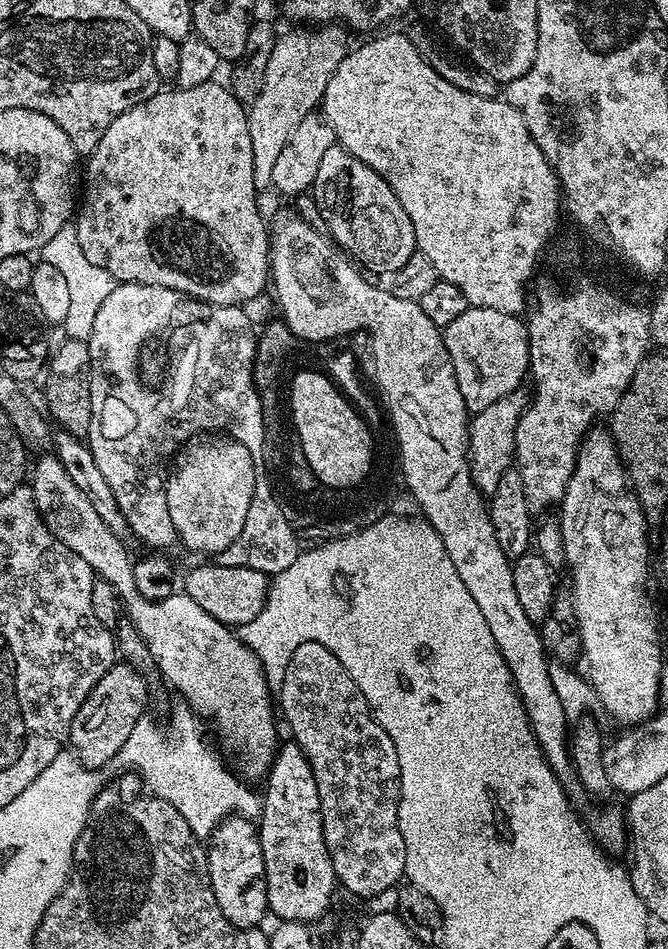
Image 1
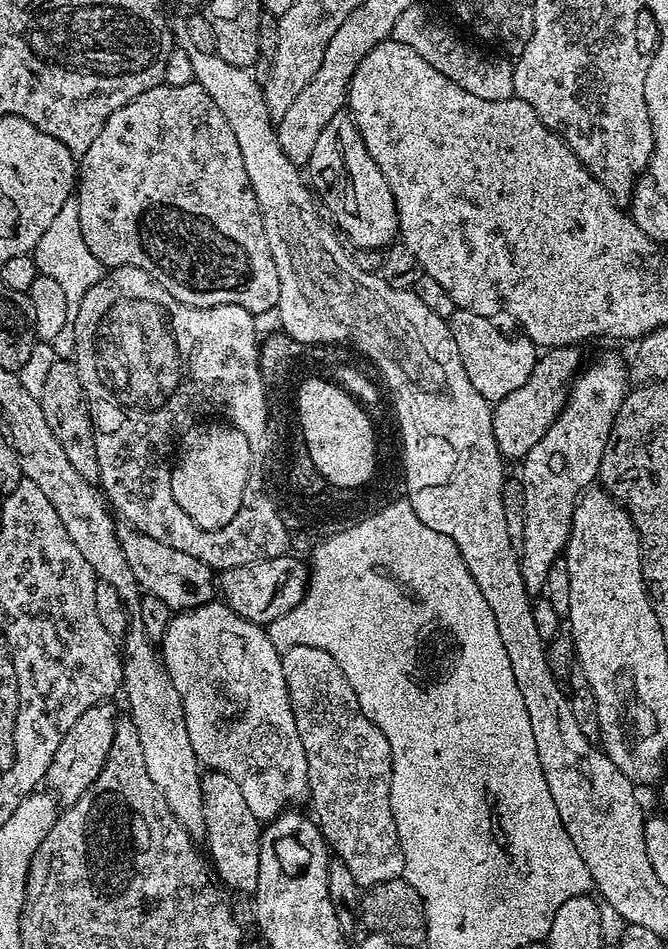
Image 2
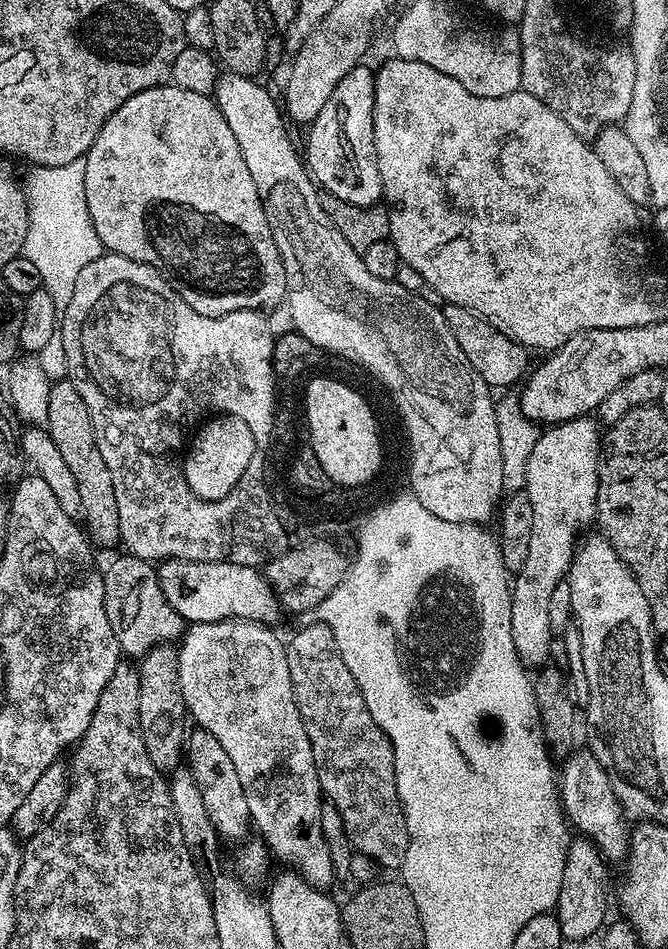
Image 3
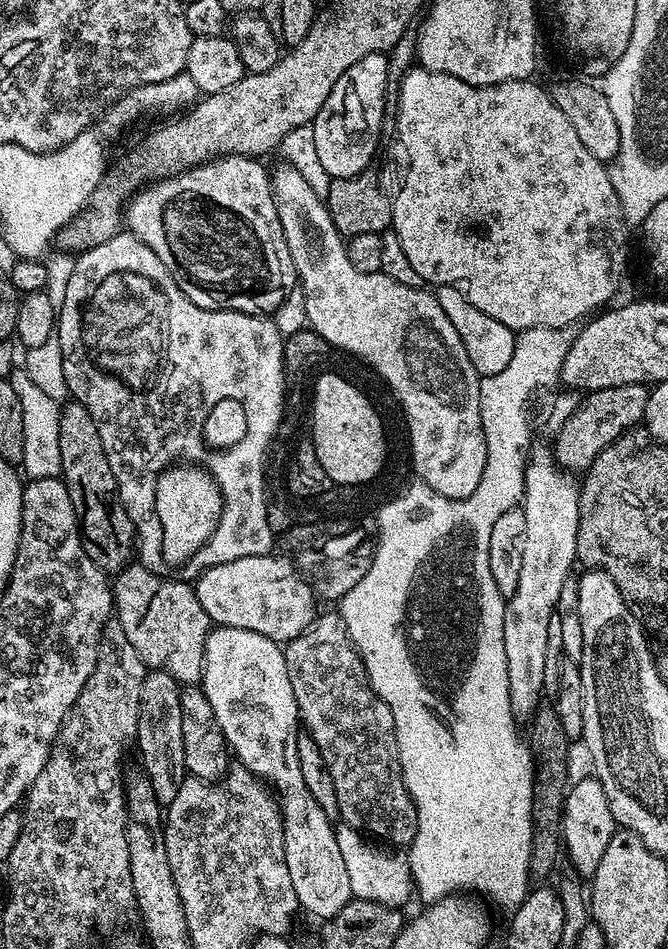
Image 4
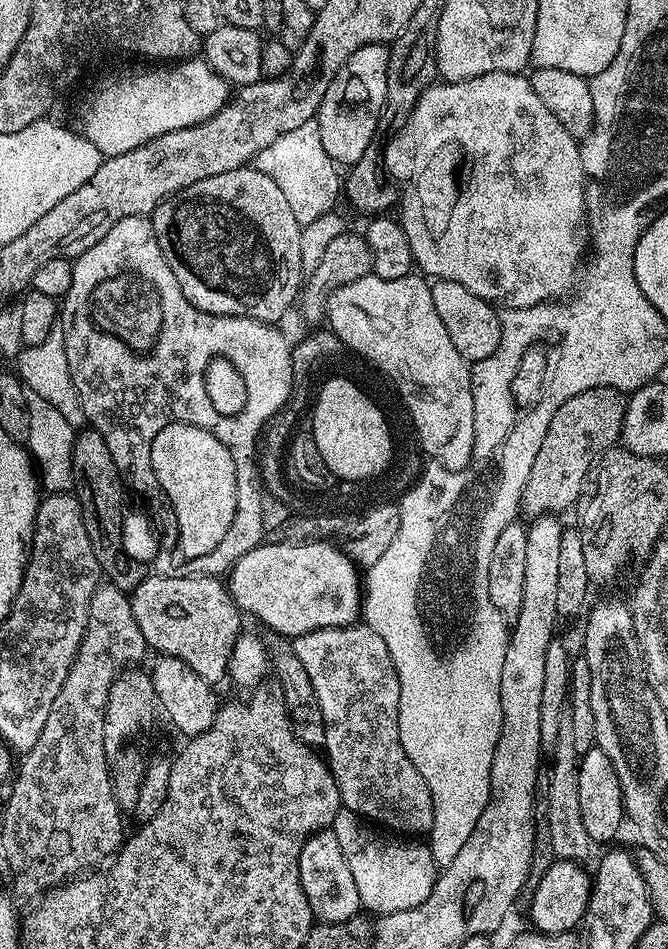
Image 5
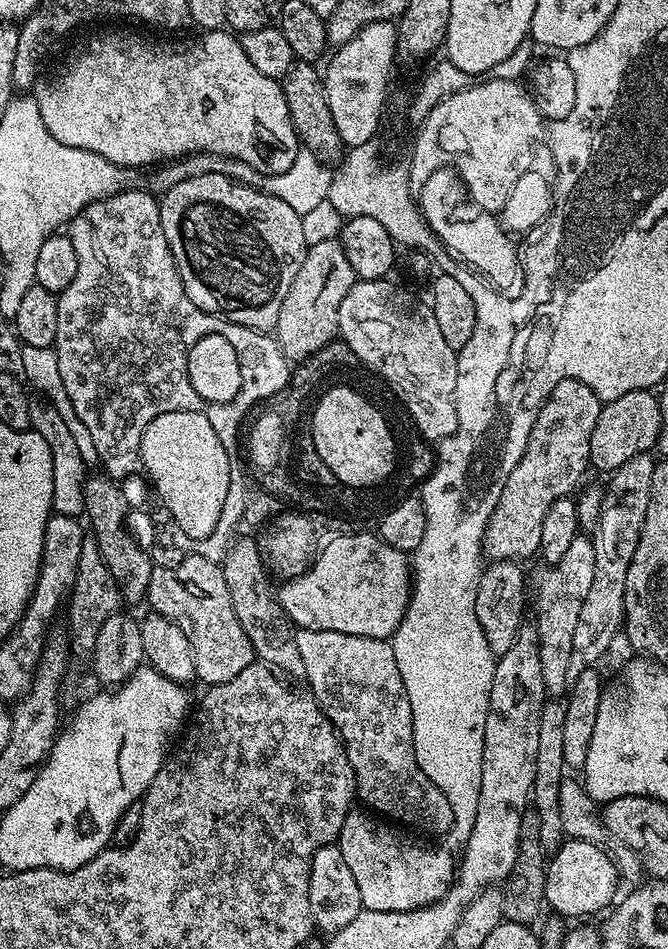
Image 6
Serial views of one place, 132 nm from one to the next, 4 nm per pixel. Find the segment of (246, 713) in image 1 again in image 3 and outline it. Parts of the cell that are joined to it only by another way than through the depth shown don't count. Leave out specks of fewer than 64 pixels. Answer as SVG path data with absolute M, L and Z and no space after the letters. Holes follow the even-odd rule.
M219 620L209 624L188 624L186 631L179 641L178 651L180 661L178 662L178 682L182 686L182 698L187 715L196 719L195 723L206 729L222 745L222 750L230 754L230 759L234 761L234 770L238 770L238 778L242 782L242 790L246 794L246 806L248 807L248 819L251 827L258 831L259 839L268 845L269 853L276 856L291 871L300 876L307 884L321 890L331 889L332 880L337 879L334 864L330 862L330 850L326 847L326 838L322 838L322 826L320 825L320 806L322 803L322 793L318 774L314 766L314 754L310 750L310 738L306 738L306 730L302 726L302 718L298 714L298 706L294 702L294 690L290 682L290 666L288 665L288 654L285 645L280 644L278 637L272 633L271 627L263 624L253 624L250 620Z

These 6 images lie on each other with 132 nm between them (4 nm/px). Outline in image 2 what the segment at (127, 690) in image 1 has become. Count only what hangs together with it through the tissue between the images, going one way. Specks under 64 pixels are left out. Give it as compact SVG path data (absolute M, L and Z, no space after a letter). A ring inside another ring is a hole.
M105 702L90 707L74 722L73 726L70 726L62 742L58 744L50 766L47 767L44 784L49 791L53 792L61 805L76 804L78 798L101 773L102 766L105 765L106 754L113 745L114 730L118 719L118 713L113 706L113 703Z

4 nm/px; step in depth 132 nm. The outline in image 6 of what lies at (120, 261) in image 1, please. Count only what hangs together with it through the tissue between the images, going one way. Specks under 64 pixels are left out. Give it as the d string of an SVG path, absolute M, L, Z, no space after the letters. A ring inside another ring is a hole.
M201 174L194 178L186 178L186 182L178 182L169 192L159 197L160 217L162 218L162 234L166 234L166 242L170 246L170 254L176 263L178 274L182 278L182 286L194 302L203 312L211 316L220 316L223 320L234 322L238 326L246 326L257 330L275 329L278 322L278 310L282 310L282 298L286 298L286 290L290 290L290 282L294 282L294 274L298 274L298 266L302 266L302 258L308 253L308 244L305 235L302 234L302 215L296 213L292 206L288 206L282 199L272 197L268 193L262 193L249 185L232 181L220 174Z

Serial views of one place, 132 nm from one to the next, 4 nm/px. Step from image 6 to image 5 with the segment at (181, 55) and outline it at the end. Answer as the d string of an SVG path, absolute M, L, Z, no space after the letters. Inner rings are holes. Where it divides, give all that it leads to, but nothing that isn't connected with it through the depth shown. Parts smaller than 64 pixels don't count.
M203 58L173 63L169 72L164 66L144 67L148 68L132 72L121 80L110 81L84 112L82 134L98 146L101 157L126 154L126 150L134 150L134 146L142 146L150 142L150 138L158 138L158 134L170 134L170 130L182 130L206 122L206 118L230 99L228 81Z

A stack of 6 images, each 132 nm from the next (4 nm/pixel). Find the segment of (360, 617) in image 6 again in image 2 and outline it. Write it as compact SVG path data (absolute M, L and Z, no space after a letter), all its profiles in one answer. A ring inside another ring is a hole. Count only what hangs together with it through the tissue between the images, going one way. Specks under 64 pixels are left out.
M127 522L117 523L116 533L122 555L126 557L137 584L147 595L162 598L162 602L173 610L197 608L213 599L214 572L197 558L182 554L182 550L174 550L174 546L166 546L166 542L158 542L158 538L150 538L150 534L142 534L142 530Z

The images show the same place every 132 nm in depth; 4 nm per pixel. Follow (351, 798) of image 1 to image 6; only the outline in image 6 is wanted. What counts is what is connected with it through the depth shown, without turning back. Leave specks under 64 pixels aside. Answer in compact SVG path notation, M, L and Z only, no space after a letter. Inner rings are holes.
M309 628L299 629L296 641L298 654L302 654L303 679L308 680L310 695L340 733L346 758L350 758L350 766L356 775L356 795L359 803L364 803L365 805L361 805L377 817L387 818L397 825L405 824L400 825L405 829L447 837L452 831L454 810L450 810L446 794L442 794L442 790L438 790L438 786L434 786L434 782L430 782L430 778L422 774L416 761L410 698L406 694L406 686L402 686L402 674L398 674L398 662L394 659L391 643L358 634L338 634L334 630Z

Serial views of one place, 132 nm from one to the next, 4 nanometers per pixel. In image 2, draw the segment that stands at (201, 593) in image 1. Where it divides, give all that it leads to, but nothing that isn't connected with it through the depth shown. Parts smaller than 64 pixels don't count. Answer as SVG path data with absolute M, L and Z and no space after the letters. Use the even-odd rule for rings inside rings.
M287 554L221 571L218 576L218 592L224 595L221 596L223 603L234 610L234 614L267 626L282 618L282 614L294 610L298 602L302 602L308 589L309 575L309 566L299 555Z

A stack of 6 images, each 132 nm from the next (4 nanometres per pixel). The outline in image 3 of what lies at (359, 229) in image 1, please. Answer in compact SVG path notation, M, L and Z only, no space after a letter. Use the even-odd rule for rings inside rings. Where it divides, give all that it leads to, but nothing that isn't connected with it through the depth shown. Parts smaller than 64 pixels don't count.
M357 66L334 86L334 94L326 98L326 106L318 110L318 118L314 118L308 132L308 156L306 167L315 183L330 195L336 195L342 202L353 204L356 207L373 207L383 197L384 187L382 178L378 174L378 162L374 150L374 86L376 73L370 67Z

